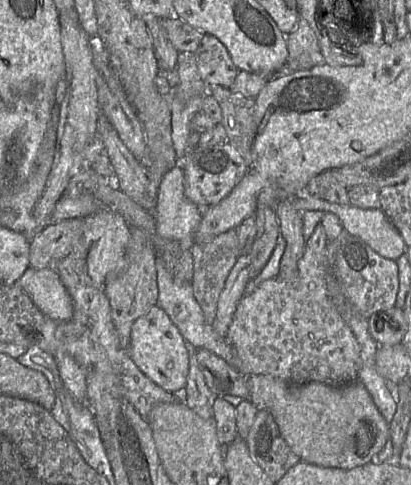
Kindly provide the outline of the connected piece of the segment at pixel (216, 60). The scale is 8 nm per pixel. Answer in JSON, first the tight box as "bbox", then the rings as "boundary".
{"bbox":[194,34,239,87],"boundary":[[[204,34],[198,49],[194,53],[198,72],[207,87],[211,84],[229,87],[239,73],[226,47],[214,36]]]}

